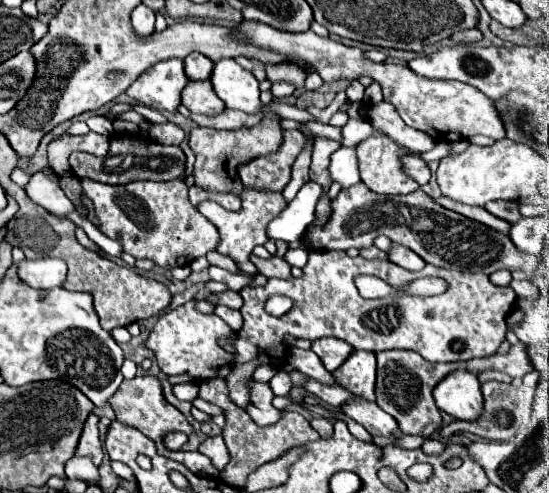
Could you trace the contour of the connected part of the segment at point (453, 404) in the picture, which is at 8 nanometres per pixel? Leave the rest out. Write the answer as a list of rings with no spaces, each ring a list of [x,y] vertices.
[[[455,371],[455,373],[447,375],[447,379],[441,381],[433,389],[433,397],[435,397],[435,403],[441,411],[449,413],[451,417],[455,417],[459,421],[471,421],[473,423],[483,415],[483,393],[481,393],[481,385],[473,373]]]

